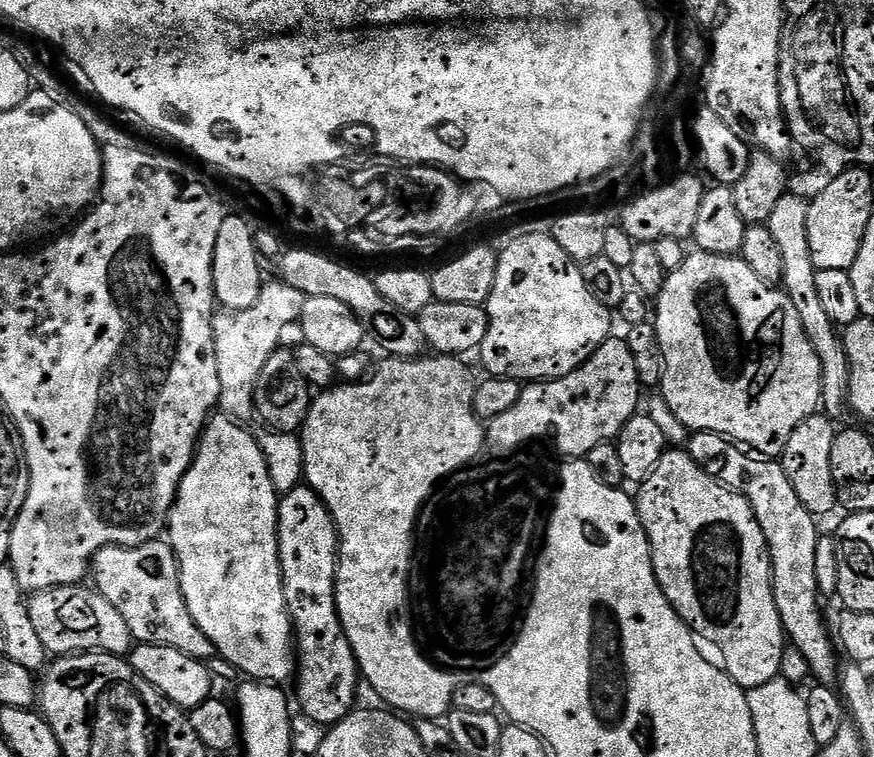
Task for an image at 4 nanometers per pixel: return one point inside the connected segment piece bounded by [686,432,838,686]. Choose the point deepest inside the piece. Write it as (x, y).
(790, 529)

